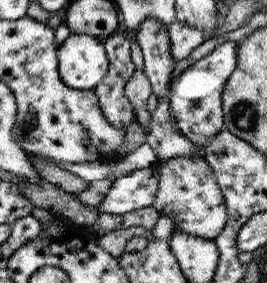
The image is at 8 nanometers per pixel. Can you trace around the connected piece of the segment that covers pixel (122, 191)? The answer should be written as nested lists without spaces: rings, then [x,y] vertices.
[[[159,161],[152,162],[148,168],[138,169],[130,172],[126,176],[117,178],[112,187],[108,190],[106,196],[100,202],[97,210],[99,213],[108,213],[114,215],[124,215],[134,210],[153,206],[154,199],[158,190],[159,181]]]

